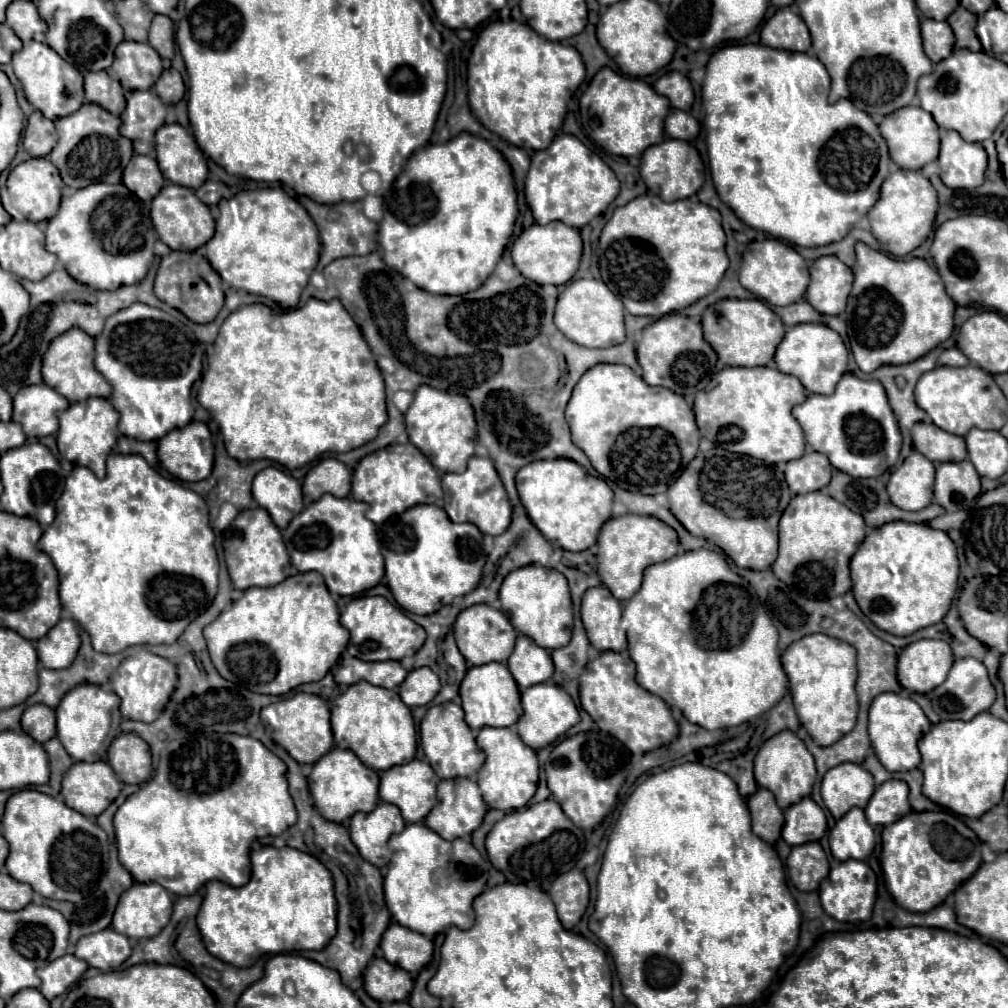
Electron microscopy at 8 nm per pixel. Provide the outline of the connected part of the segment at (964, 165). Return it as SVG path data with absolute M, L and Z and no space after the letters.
M941 131L941 179L951 189L973 189L983 183L987 153L981 143L967 143L957 131Z

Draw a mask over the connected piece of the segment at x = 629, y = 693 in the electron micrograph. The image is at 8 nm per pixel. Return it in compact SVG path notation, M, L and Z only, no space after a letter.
M603 651L597 659L589 661L579 677L579 693L583 709L593 717L597 727L617 737L629 751L647 753L671 743L679 727L671 715L669 705L661 697L651 695L635 681L635 663L627 653Z

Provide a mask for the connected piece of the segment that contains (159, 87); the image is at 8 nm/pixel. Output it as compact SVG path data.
M177 69L163 71L163 75L153 85L153 91L161 97L161 101L165 101L165 105L179 103L185 95L185 85L183 85L181 73Z

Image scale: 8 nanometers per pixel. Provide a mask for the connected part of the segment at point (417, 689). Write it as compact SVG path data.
M419 667L409 671L407 679L399 685L399 695L409 707L427 705L441 689L437 673L433 673L429 667Z

